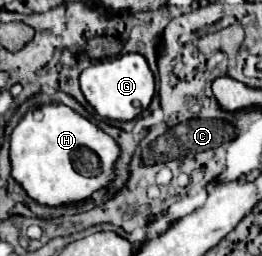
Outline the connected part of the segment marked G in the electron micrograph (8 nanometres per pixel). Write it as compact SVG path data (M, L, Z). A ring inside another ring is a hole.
M123 54L115 58L105 58L81 72L81 90L87 102L97 110L99 116L109 120L135 120L143 110L149 108L155 96L155 78L147 60L139 54Z

